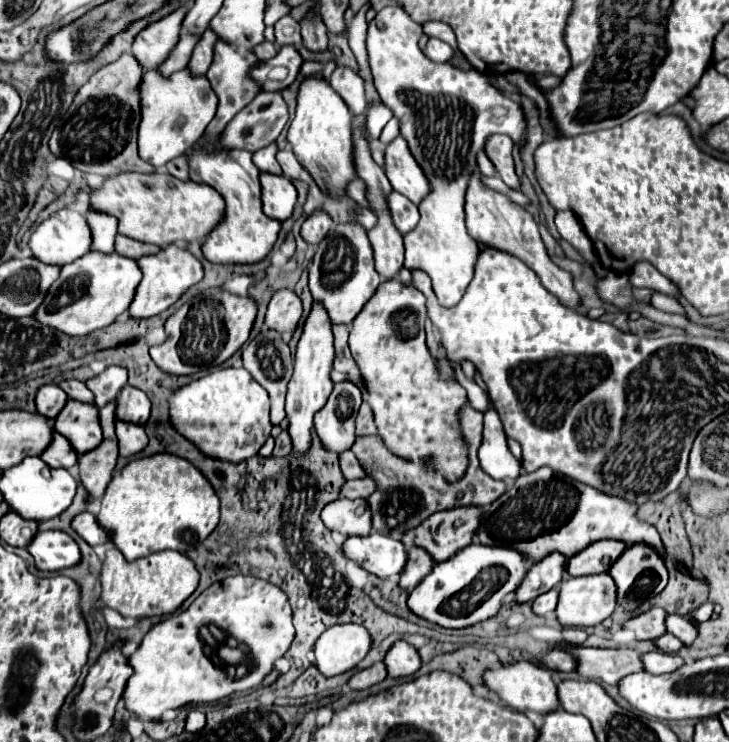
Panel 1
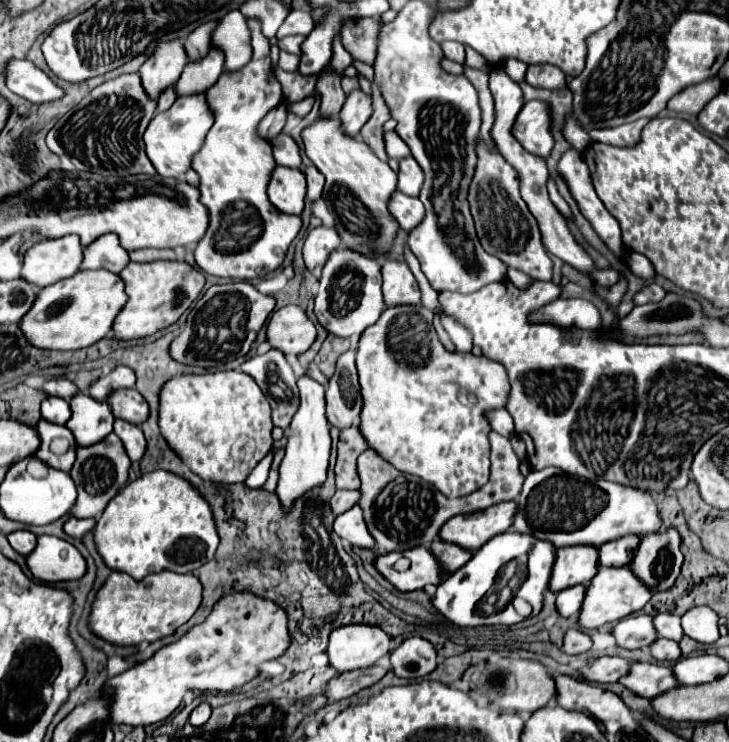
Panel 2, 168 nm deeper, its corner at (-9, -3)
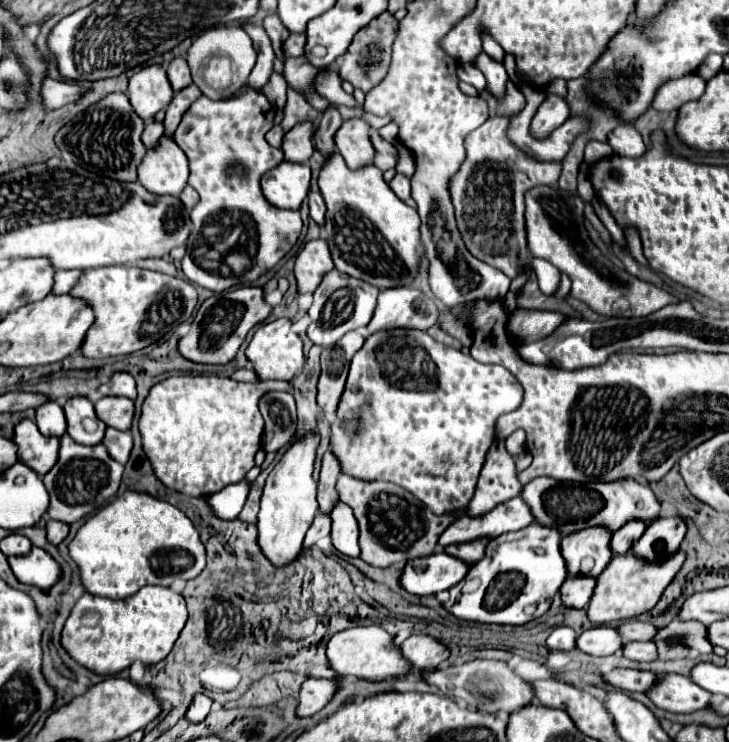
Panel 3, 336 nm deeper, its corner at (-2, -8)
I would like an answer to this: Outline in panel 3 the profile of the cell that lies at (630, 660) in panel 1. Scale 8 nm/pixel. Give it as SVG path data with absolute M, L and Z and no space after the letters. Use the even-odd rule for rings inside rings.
M666 674L666 680L662 680L662 684L654 688L654 692L648 692L648 698L662 710L686 714L706 708L710 704L712 694L700 688L688 676Z

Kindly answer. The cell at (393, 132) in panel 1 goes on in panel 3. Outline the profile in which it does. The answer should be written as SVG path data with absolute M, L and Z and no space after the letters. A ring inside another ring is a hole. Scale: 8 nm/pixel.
M398 146L398 152L400 152L400 162L396 164L396 172L412 178L412 158L410 158L410 150L406 146Z

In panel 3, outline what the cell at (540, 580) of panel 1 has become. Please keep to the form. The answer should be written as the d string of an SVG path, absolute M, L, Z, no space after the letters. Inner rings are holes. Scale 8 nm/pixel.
M592 526L580 532L572 532L562 538L562 554L568 564L568 572L586 572L600 576L612 558L612 530L606 526Z

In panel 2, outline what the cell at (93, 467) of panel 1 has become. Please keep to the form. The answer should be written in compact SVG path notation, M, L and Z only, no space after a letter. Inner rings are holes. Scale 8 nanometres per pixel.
M111 433L101 443L95 443L91 447L77 447L77 461L71 469L71 477L77 483L77 503L73 505L75 517L99 517L107 503L117 495L117 491L127 483L127 471L129 471L129 457L123 447L123 441Z

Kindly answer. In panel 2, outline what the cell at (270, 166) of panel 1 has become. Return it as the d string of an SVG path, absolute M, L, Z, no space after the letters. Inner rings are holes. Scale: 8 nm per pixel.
M277 135L277 139L271 141L273 145L273 159L277 165L283 167L301 167L301 157L299 157L299 147L289 135Z

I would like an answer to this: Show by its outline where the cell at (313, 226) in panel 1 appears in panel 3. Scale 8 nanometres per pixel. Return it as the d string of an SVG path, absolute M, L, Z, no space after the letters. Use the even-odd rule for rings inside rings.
M312 240L308 242L302 252L296 258L294 264L294 276L298 282L298 294L306 294L306 292L314 292L322 280L322 276L326 272L330 272L330 268L334 268L332 258L330 258L330 250L328 244L324 240Z

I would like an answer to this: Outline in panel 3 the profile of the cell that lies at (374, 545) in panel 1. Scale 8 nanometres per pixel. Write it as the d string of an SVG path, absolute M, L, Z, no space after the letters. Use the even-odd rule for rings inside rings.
M436 552L428 558L414 560L412 564L408 564L402 572L400 582L410 594L428 596L438 594L442 590L450 590L466 576L468 570L468 562L446 552Z

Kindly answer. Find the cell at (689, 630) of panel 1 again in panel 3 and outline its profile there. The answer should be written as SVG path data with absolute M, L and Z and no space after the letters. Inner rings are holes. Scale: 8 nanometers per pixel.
M624 620L616 626L616 630L624 640L652 640L656 634L656 628L652 624L640 620Z

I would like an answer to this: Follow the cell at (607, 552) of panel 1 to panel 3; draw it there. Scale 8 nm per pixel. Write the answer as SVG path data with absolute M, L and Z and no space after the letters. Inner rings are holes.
M628 520L620 530L614 532L612 550L616 554L626 554L632 548L632 544L644 534L646 528L648 528L648 524L644 520Z

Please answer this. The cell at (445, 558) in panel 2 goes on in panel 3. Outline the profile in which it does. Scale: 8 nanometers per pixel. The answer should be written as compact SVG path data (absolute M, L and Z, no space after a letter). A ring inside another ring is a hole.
M478 538L478 540L466 542L466 544L454 544L454 546L444 548L444 550L458 556L460 560L470 560L470 564L474 564L474 562L482 560L488 542L490 542L490 538Z

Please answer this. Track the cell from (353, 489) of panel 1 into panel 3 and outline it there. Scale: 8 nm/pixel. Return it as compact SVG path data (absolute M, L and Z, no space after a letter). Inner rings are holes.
M322 512L316 514L310 530L306 532L306 538L304 538L304 548L312 548L322 536L328 536L330 534L330 516L322 516Z

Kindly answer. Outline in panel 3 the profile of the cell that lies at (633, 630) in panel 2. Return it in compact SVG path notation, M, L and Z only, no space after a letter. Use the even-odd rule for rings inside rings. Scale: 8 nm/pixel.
M596 626L576 638L576 648L592 656L610 656L622 648L622 644L622 636L618 636L614 626Z

